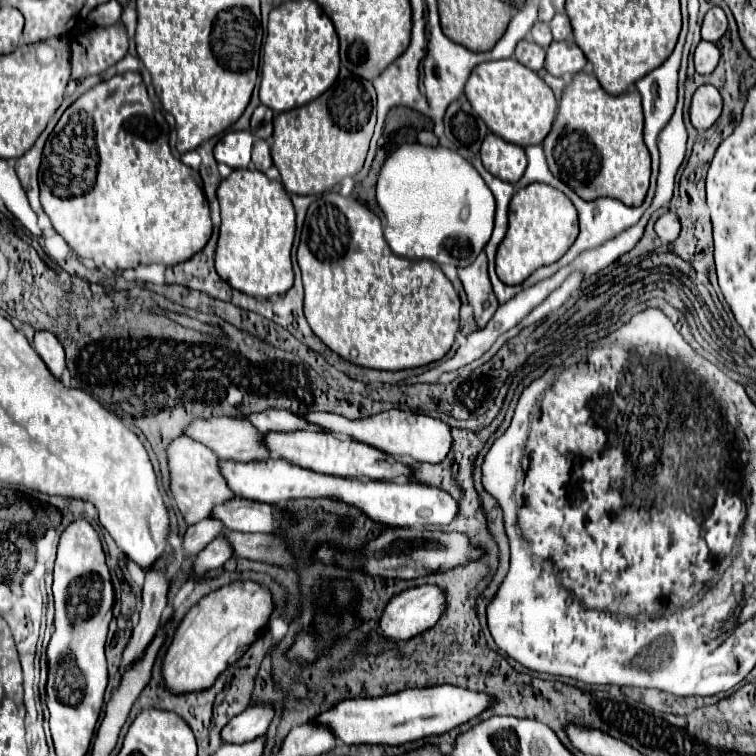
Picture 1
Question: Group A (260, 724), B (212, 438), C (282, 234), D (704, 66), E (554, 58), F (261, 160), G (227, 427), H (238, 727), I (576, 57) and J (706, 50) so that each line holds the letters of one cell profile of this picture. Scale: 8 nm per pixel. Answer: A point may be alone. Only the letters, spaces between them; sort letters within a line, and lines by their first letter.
A H
B G
C
D J
E I
F

